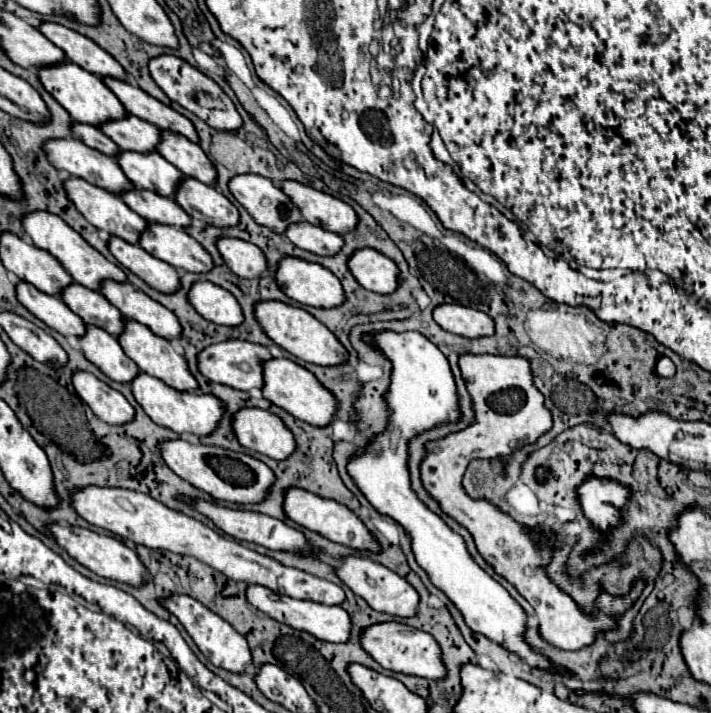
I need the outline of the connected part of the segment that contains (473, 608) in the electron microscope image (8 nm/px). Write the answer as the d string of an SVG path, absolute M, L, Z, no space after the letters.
M379 332L365 336L365 340L381 348L383 354L393 362L391 390L385 396L393 416L389 420L387 432L377 436L363 454L355 456L349 462L349 474L377 512L391 516L409 532L417 564L429 574L431 582L441 588L461 610L467 626L473 632L483 634L495 644L503 646L529 668L551 670L551 660L539 654L525 640L527 614L519 606L519 602L471 558L465 540L457 532L453 532L439 514L431 512L411 488L407 466L409 440L439 424L455 424L461 420L459 394L449 360L419 332Z

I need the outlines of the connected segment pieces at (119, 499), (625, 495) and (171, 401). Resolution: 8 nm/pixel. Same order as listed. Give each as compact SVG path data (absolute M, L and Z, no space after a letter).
M89 486L83 490L77 490L73 496L73 508L83 516L87 522L105 528L117 536L123 536L135 544L147 546L147 548L159 548L159 550L169 550L175 554L187 554L195 556L197 560L209 564L211 568L219 570L227 578L235 582L245 582L245 584L259 584L265 586L277 594L285 594L291 598L301 598L301 600L311 600L327 606L339 606L345 600L345 592L341 586L317 578L313 574L307 574L297 568L287 568L279 564L277 560L263 556L251 548L241 546L235 540L227 540L219 536L215 530L205 526L203 522L167 508L159 500L135 492L135 490L123 490L123 488L99 488L99 486Z
M591 476L579 488L579 502L593 526L605 532L619 524L619 514L629 502L629 490L619 482Z
M139 374L133 382L133 396L135 400L141 404L141 408L145 410L145 414L159 426L165 426L169 430L173 430L175 434L183 436L183 434L195 434L195 436L209 436L215 432L219 420L223 418L227 406L223 404L223 400L219 400L215 394L197 394L197 392L179 392L169 388L167 384L163 384L161 380L147 376L147 374Z

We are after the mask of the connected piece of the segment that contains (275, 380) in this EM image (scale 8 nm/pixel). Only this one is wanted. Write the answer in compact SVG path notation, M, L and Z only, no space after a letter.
M273 358L263 364L265 368L265 386L263 386L263 396L273 402L275 406L287 410L291 416L297 420L303 420L307 424L315 424L319 428L325 428L333 422L333 414L339 408L337 398L333 396L331 390L327 390L315 374L311 374L307 368L287 360L287 358Z

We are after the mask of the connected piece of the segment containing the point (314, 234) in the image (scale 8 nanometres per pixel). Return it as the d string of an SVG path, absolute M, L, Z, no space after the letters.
M307 222L289 226L285 234L289 236L289 240L297 248L303 248L303 250L313 252L317 256L335 256L337 252L341 252L341 248L345 244L341 236L337 236L333 232L327 232L319 226L307 224Z

